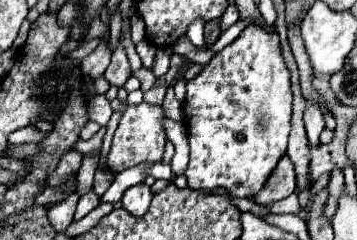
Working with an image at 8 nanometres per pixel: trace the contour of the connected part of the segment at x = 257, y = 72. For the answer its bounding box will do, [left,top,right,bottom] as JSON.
[184,24,292,198]

